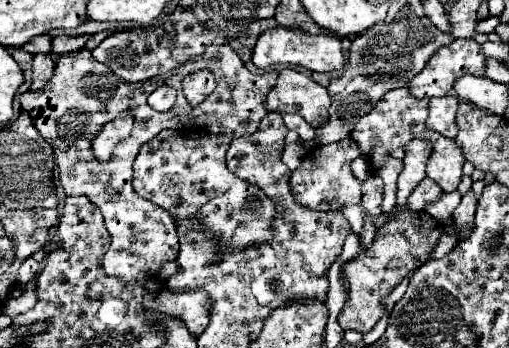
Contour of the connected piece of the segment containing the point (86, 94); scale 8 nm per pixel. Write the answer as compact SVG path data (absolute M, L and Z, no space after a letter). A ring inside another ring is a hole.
M81 49L57 59L53 79L49 79L41 91L25 91L19 97L21 107L31 115L35 129L53 147L59 181L65 195L85 195L101 209L105 225L111 233L111 247L103 257L103 271L123 283L151 277L141 273L157 273L163 261L177 259L179 253L177 227L171 215L149 199L143 199L133 189L133 159L145 141L153 139L161 129L171 129L167 123L169 113L173 115L175 109L179 111L177 99L173 109L167 113L157 113L147 105L147 95L161 83L179 89L183 77L185 73L175 73L167 79L157 77L143 83L125 83L123 79L117 79L109 67L93 59L89 49ZM127 107L135 111L133 135L129 141L117 145L113 153L115 159L111 163L99 163L91 153L91 139L105 125L105 121L115 119L117 113Z

